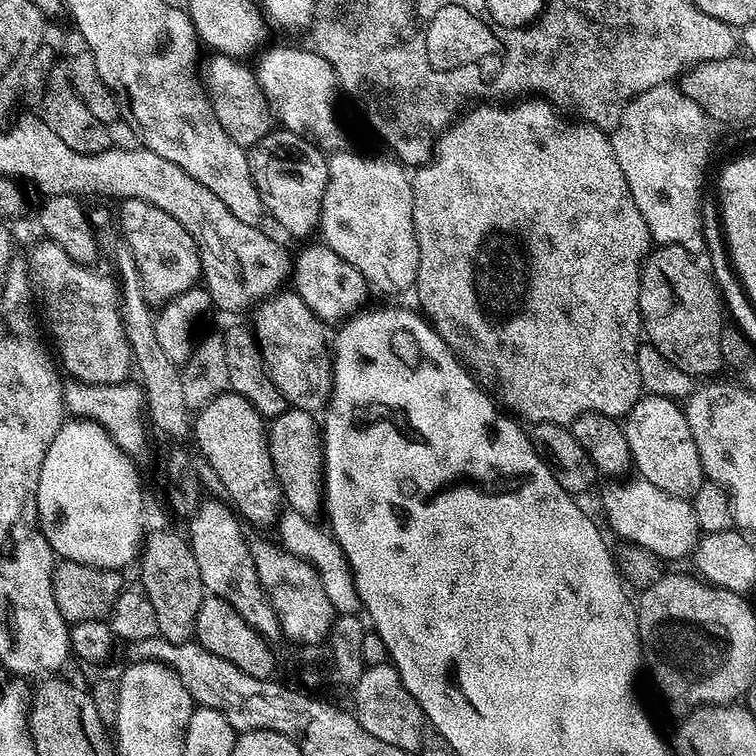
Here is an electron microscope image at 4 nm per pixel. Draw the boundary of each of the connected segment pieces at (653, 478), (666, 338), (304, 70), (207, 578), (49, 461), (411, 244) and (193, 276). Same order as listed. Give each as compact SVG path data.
M651 394L641 395L636 405L623 417L624 437L630 446L632 463L639 479L658 486L658 490L666 490L666 494L692 497L706 482L702 458L698 458L698 446L694 442L694 434L690 432L690 422L686 418L683 407L677 401L667 400Z
M677 244L653 247L641 266L640 312L643 331L652 347L666 354L666 358L670 358L678 370L686 370L686 374L694 378L712 378L724 364L722 334L726 327L726 309L712 276L706 271L705 265L700 265L696 260L699 259L693 253Z
M276 44L267 48L255 57L254 69L261 89L274 109L279 127L285 132L305 136L312 143L319 144L321 149L339 149L344 132L336 121L338 81L330 62L311 47L287 48L284 44Z
M201 499L200 507L187 521L189 533L186 539L192 546L194 562L198 562L198 574L202 574L205 593L222 598L234 606L234 610L238 610L240 617L254 631L265 640L276 642L282 636L278 615L259 581L254 558L251 557L249 537L244 537L245 525L241 517L223 499L220 500Z
M79 418L65 419L58 434L54 434L54 442L50 442L46 450L36 491L40 530L57 557L113 570L124 570L127 564L137 563L146 527L144 528L144 488L140 485L140 476L136 473L132 460L129 453L112 441L101 424Z
M337 151L329 157L326 193L323 195L318 225L320 234L323 234L321 237L339 257L359 270L375 291L378 289L386 294L409 293L417 282L419 263L413 224L411 177L405 167L391 157L362 156L344 151Z
M125 200L119 207L118 228L137 262L138 274L141 276L148 303L152 306L163 306L178 294L197 287L202 276L200 255L194 238L186 234L184 227L174 222L170 214L158 210L158 206L150 202Z

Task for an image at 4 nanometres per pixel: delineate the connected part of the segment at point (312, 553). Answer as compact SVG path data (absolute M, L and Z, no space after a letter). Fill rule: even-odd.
M291 510L283 511L276 523L276 530L280 538L278 539L279 545L292 555L314 565L335 613L355 615L361 611L362 605L360 596L357 594L356 583L353 580L351 561L346 558L345 552L338 546L337 540L331 536L331 533L322 526L321 528L309 517Z

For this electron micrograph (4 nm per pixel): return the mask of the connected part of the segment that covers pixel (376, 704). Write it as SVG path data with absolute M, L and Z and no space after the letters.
M390 662L367 665L351 689L354 715L357 722L366 730L366 734L374 734L378 742L390 742L390 746L398 746L398 750L406 750L409 754L419 753L422 746L422 734L426 727L424 712L418 702L406 690L400 675Z

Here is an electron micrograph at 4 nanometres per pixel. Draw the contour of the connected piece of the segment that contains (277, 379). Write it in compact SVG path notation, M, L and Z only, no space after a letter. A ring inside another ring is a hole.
M281 290L260 301L251 316L250 327L274 386L278 386L291 407L319 413L327 405L332 392L330 332L324 321L318 319L306 302L302 302L295 290Z

